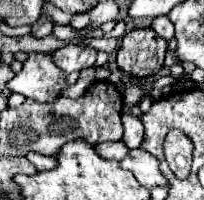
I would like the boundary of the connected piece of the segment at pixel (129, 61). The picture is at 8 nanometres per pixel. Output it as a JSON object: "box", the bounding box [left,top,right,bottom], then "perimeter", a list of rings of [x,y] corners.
{"box":[116,28,166,78],"perimeter":[[[152,28],[132,30],[124,34],[116,62],[120,70],[134,78],[146,78],[162,68],[166,46],[166,40],[162,40]]]}

